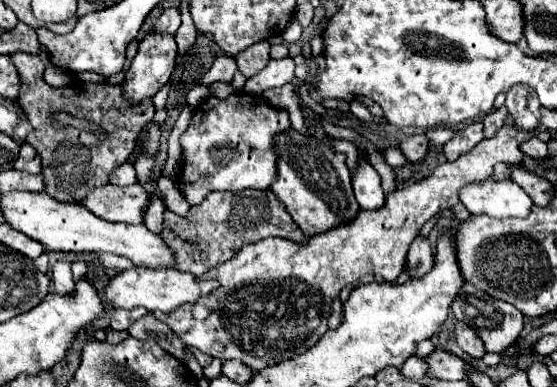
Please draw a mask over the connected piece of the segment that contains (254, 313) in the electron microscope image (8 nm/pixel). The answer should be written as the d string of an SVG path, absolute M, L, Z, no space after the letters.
M507 123L495 137L477 143L473 151L455 161L437 165L429 177L385 195L381 209L359 209L353 221L321 235L311 235L305 243L269 237L245 245L231 261L209 269L201 277L217 279L221 283L217 291L193 303L183 303L171 313L157 311L153 315L167 323L187 347L195 347L219 359L239 359L253 371L293 359L311 349L321 335L325 335L333 299L345 285L357 286L363 275L379 275L393 283L403 271L407 249L421 227L439 211L457 205L461 187L491 177L497 163L521 163L523 153L519 145L533 135L537 135L537 131L527 133Z

